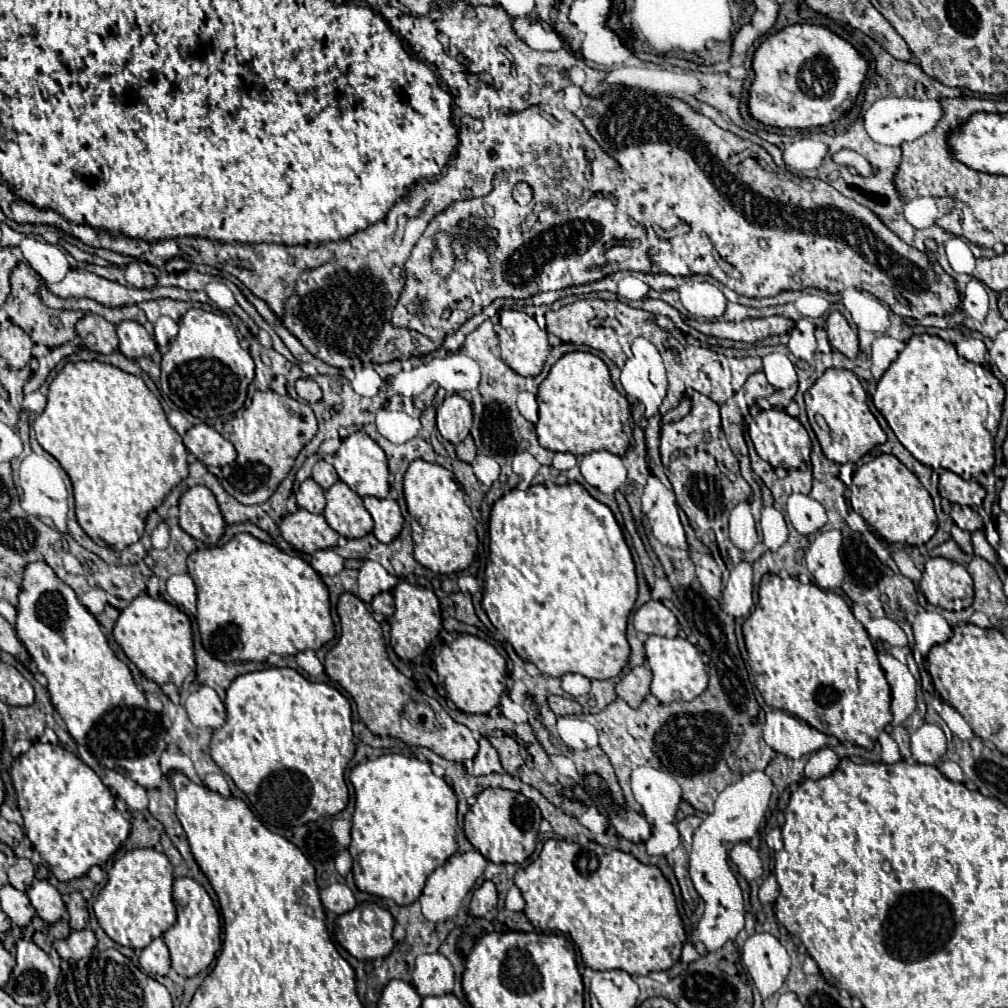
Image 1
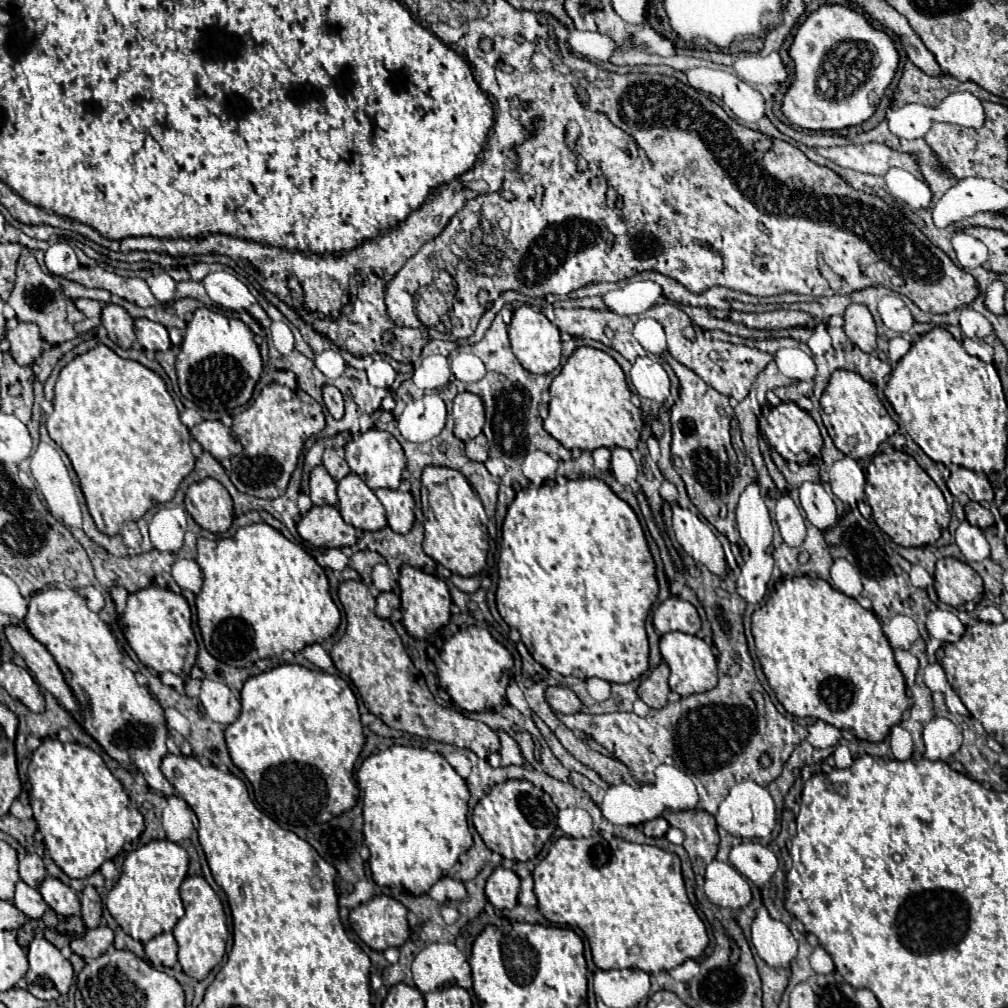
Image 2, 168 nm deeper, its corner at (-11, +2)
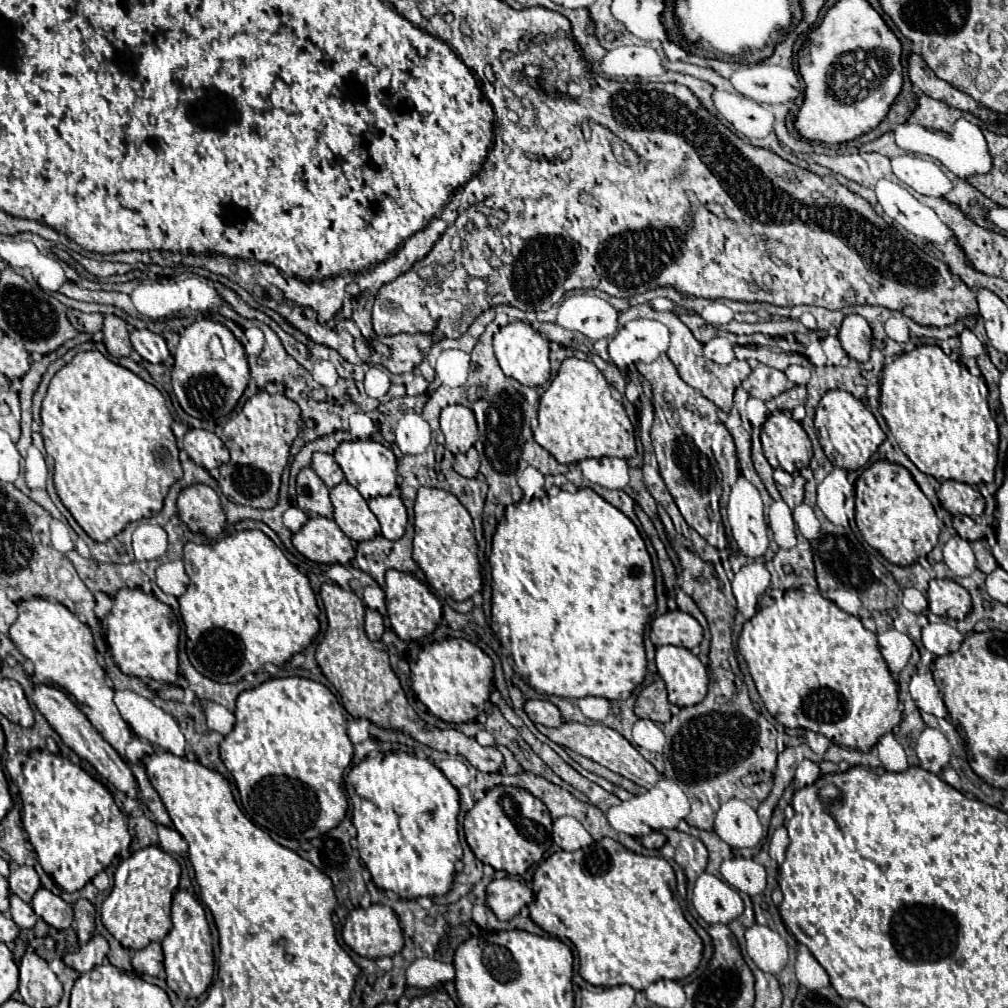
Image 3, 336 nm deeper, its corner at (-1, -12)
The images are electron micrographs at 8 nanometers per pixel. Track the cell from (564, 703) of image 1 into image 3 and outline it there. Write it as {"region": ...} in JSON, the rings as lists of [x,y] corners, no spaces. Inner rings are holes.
{"region":[[[526,700],[524,712],[528,714],[528,718],[534,724],[544,724],[544,726],[550,726],[550,728],[562,724],[560,710],[548,700]]]}

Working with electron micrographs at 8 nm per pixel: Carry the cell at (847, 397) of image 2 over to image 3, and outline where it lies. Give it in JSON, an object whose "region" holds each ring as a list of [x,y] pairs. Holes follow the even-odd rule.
{"region":[[[828,390],[822,396],[822,400],[816,408],[814,426],[816,426],[818,440],[824,448],[824,454],[828,456],[828,460],[834,466],[840,466],[844,470],[858,470],[858,468],[866,466],[870,456],[878,450],[878,446],[886,438],[886,434],[878,426],[876,418],[872,416],[872,412],[860,400],[856,400],[850,392],[844,392],[844,390]]]}

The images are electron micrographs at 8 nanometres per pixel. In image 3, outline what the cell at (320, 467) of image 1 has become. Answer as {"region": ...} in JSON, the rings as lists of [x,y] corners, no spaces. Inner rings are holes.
{"region":[[[314,452],[312,454],[312,468],[316,470],[316,474],[324,480],[324,484],[328,488],[334,488],[336,484],[340,484],[344,480],[344,472],[342,468],[336,464],[332,454],[326,452]]]}

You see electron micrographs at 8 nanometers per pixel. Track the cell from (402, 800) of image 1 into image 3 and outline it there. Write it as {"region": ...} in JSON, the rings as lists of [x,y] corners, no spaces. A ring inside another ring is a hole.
{"region":[[[388,752],[366,758],[346,776],[346,792],[352,800],[352,822],[358,830],[358,852],[380,890],[392,890],[400,898],[414,900],[418,896],[444,896],[452,890],[454,864],[462,858],[458,840],[458,790],[428,758],[416,758],[408,752]]]}

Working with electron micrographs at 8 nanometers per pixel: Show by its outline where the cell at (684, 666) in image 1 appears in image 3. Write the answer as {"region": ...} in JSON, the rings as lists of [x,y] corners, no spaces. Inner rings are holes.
{"region":[[[660,646],[656,666],[666,682],[668,700],[676,706],[694,706],[708,692],[708,668],[688,648]]]}

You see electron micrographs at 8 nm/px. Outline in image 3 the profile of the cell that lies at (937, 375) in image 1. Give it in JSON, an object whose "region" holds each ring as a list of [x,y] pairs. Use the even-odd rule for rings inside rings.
{"region":[[[924,344],[912,352],[902,352],[884,364],[880,382],[880,412],[900,448],[920,472],[938,480],[948,478],[964,484],[988,484],[994,482],[998,458],[998,425],[990,414],[988,394],[984,382],[972,376],[966,366],[954,362],[942,352],[942,348]]]}

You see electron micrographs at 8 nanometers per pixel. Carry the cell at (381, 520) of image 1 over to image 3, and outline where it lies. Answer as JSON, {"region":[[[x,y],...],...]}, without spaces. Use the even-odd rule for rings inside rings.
{"region":[[[392,494],[390,496],[376,496],[368,504],[382,526],[382,534],[388,540],[402,538],[406,522],[408,522],[408,514],[406,514],[402,498],[392,496]]]}

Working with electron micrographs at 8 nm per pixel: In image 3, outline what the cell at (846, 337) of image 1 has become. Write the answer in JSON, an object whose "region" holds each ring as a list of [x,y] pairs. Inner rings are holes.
{"region":[[[858,314],[846,316],[840,326],[838,338],[850,358],[858,362],[868,362],[872,348],[872,328],[862,316]]]}

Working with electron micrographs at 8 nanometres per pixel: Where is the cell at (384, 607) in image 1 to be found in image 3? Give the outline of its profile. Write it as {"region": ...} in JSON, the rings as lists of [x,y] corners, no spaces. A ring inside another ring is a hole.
{"region":[[[366,610],[366,634],[372,642],[380,642],[382,634],[384,634],[384,624],[382,624],[382,616],[376,610]]]}

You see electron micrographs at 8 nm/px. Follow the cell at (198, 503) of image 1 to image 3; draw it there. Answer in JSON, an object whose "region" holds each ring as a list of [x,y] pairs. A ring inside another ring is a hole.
{"region":[[[192,484],[180,492],[178,516],[192,532],[202,532],[208,538],[216,538],[226,524],[220,498],[206,484]]]}

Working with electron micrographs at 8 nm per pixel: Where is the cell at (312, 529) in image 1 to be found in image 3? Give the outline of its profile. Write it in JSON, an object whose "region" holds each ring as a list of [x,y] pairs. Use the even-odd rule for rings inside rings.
{"region":[[[310,518],[292,538],[294,548],[318,564],[350,564],[354,560],[352,540],[330,518]]]}

